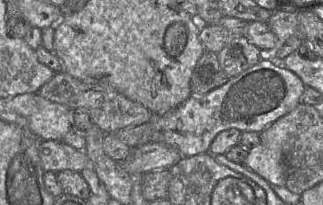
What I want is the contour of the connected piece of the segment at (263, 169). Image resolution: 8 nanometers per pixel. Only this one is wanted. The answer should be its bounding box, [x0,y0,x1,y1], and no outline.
[243,143,286,185]

